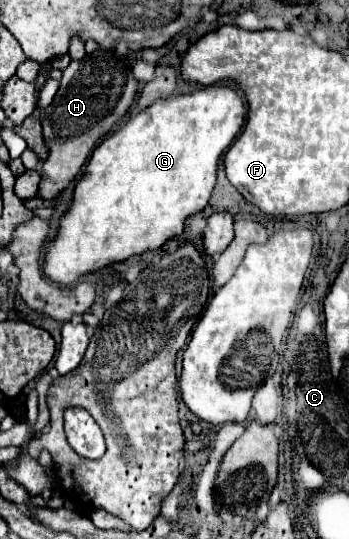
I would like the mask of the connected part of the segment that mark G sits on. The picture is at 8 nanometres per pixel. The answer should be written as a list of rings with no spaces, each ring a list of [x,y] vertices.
[[[221,83],[201,87],[189,95],[159,99],[131,117],[119,131],[107,135],[93,151],[81,181],[75,185],[73,201],[59,219],[55,239],[45,243],[43,273],[47,279],[59,285],[71,285],[89,273],[143,255],[145,251],[155,251],[163,247],[165,241],[179,237],[185,229],[185,219],[207,205],[215,187],[219,157],[243,127],[245,113],[247,107],[239,91]]]

